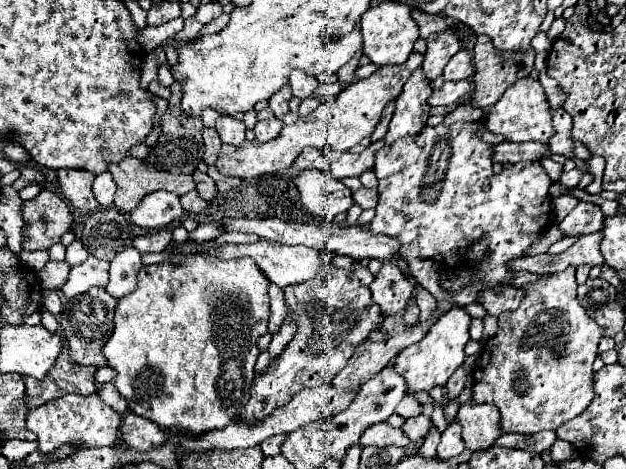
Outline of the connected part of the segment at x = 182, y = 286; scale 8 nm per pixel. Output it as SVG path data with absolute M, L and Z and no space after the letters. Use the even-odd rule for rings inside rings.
M191 254L185 258L183 264L177 264L177 266L173 266L167 260L153 266L143 266L137 272L137 288L131 294L119 298L119 304L115 308L115 330L113 330L113 336L107 340L107 344L103 346L103 356L107 358L109 366L117 370L117 378L113 380L113 386L127 400L129 410L133 410L137 416L143 416L155 422L163 430L171 426L179 426L193 436L201 436L215 428L225 428L229 422L233 422L237 418L239 408L243 408L249 402L249 388L255 376L253 368L259 356L257 340L267 332L267 320L271 314L267 288L269 288L269 280L261 274L257 264L253 264L253 258L235 258L235 260L225 262L219 258L209 258L207 254Z

